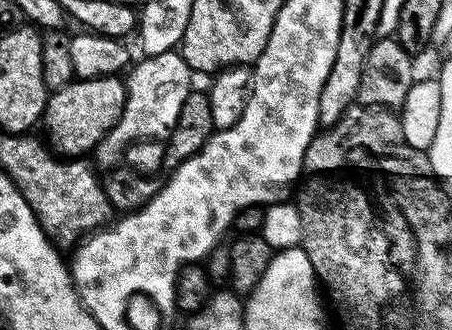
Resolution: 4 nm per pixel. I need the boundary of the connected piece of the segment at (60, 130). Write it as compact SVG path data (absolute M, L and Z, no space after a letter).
M118 75L79 78L48 95L41 124L51 135L57 135L54 149L62 157L84 157L87 152L92 153L119 122L126 99L126 83Z

